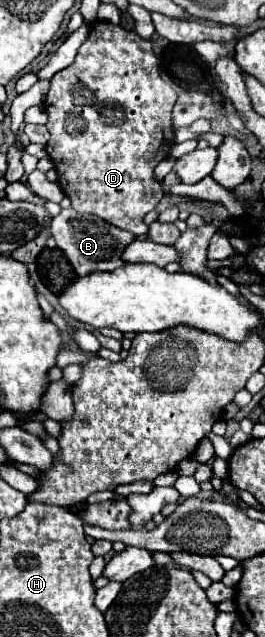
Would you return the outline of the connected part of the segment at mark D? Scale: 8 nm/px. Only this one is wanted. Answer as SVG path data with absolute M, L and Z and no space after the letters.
M106 20L94 22L86 42L78 48L76 60L50 78L50 88L44 100L44 110L48 114L46 128L50 132L46 152L56 164L58 184L72 200L76 212L94 214L134 236L144 236L148 232L144 216L154 210L164 196L160 182L154 178L154 168L174 146L174 102L176 92L160 78L152 44L140 38L134 30L126 32L126 28Z

